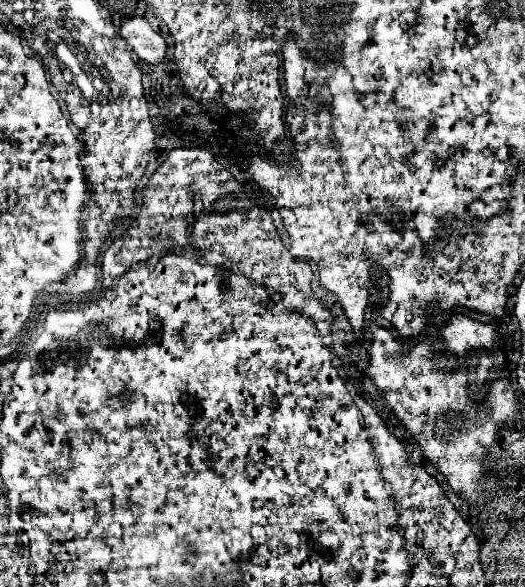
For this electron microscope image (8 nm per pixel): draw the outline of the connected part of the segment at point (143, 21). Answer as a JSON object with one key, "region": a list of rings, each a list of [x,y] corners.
{"region":[[[130,17],[120,25],[120,37],[132,47],[132,51],[146,63],[158,63],[164,59],[166,43],[148,25],[146,17]]]}

